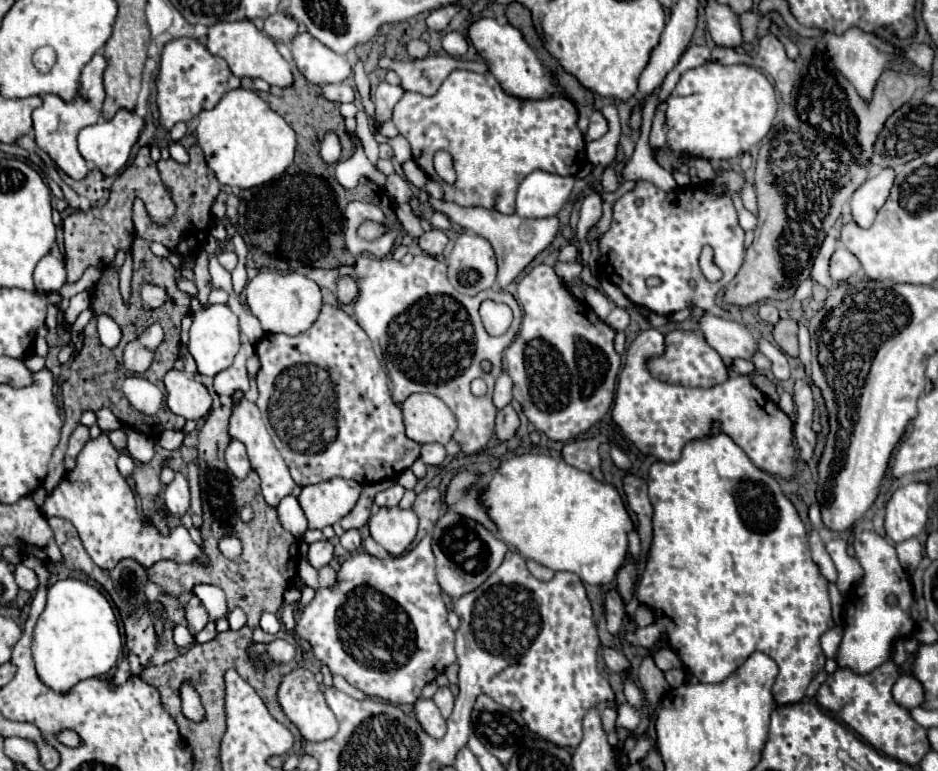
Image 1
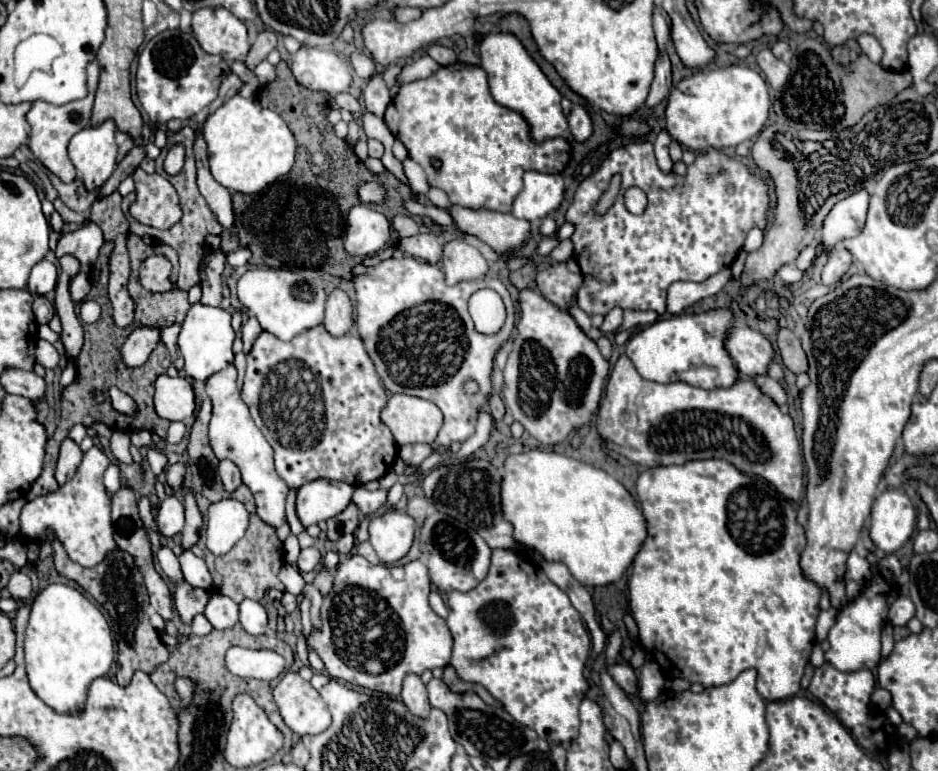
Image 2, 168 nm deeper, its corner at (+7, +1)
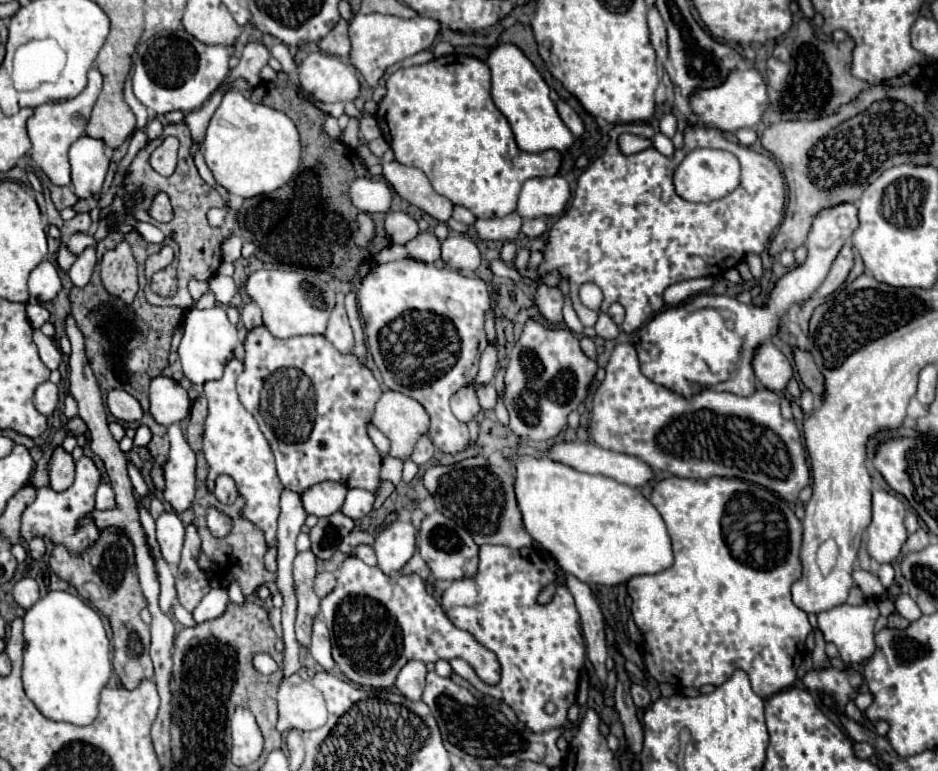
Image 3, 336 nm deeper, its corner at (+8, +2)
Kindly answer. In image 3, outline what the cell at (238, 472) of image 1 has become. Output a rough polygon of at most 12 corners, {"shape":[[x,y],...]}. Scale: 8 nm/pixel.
{"shape":[[228,475],[216,479],[214,495],[220,503],[234,503],[236,483]]}

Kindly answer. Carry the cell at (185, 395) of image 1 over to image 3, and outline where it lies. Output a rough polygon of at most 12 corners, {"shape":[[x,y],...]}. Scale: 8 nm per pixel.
{"shape":[[170,377],[150,383],[150,413],[160,425],[190,413],[188,393]]}

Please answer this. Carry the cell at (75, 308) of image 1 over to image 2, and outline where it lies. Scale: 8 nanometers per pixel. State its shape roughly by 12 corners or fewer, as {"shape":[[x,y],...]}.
{"shape":[[87,274],[71,282],[71,300],[77,304],[89,294]]}

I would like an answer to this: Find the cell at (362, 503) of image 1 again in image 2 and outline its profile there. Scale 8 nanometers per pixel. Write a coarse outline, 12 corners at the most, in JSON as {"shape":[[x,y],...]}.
{"shape":[[351,502],[327,520],[327,536],[337,542],[359,526],[359,508]]}

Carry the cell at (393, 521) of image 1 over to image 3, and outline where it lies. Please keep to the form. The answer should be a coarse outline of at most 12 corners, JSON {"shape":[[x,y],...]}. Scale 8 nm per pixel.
{"shape":[[398,519],[376,535],[378,567],[398,573],[414,555],[416,529]]}

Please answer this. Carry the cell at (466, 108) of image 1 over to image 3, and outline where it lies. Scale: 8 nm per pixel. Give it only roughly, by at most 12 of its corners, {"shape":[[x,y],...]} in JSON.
{"shape":[[452,53],[386,79],[398,163],[478,219],[512,213],[554,149],[516,147],[490,69]]}

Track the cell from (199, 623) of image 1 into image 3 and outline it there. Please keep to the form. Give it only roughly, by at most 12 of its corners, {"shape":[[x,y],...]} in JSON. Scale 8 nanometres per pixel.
{"shape":[[186,527],[176,575],[178,601],[192,611],[210,591],[198,567],[200,537]]}

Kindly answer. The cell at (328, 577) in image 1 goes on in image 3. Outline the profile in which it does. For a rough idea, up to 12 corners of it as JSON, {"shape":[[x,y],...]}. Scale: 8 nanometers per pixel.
{"shape":[[324,571],[316,575],[314,591],[320,599],[336,587],[336,577]]}

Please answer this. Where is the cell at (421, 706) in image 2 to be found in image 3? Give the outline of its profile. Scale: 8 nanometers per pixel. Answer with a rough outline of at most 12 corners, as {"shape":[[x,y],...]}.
{"shape":[[408,661],[396,687],[410,701],[420,701],[426,665]]}

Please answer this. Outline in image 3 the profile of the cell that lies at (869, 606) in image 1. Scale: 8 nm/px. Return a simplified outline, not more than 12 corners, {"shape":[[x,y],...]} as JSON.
{"shape":[[874,599],[818,613],[818,629],[848,665],[876,651]]}

